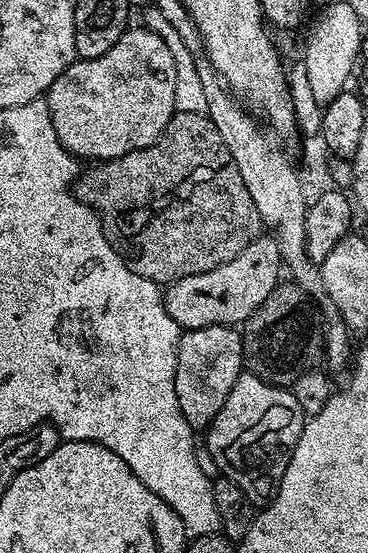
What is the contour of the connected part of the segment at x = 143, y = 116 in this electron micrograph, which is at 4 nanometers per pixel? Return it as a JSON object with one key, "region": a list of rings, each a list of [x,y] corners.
{"region":[[[134,27],[125,30],[120,40],[106,49],[106,53],[102,53],[100,57],[77,58],[48,86],[48,118],[52,120],[52,128],[56,130],[56,140],[64,146],[65,151],[72,152],[73,156],[81,160],[117,159],[131,151],[150,146],[168,128],[168,122],[177,110],[177,60],[157,32],[155,35],[144,27]]]}

